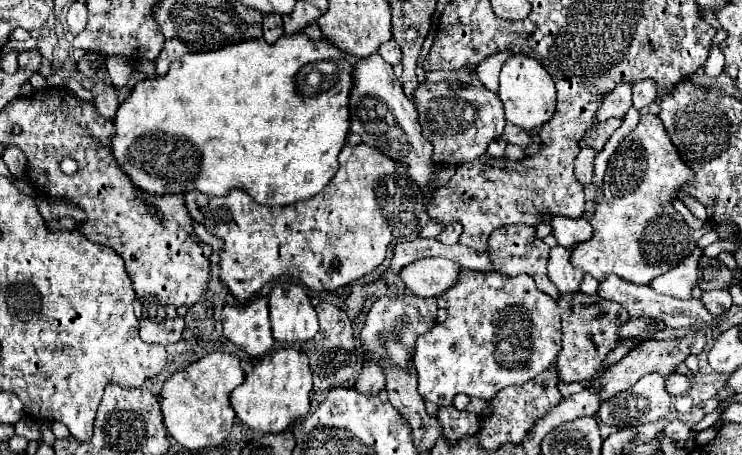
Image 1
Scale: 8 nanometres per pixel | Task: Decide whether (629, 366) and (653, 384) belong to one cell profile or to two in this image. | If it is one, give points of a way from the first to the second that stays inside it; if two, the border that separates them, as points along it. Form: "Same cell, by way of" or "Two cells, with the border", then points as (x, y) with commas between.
Two cells, with the border (603, 400), (611, 399), (618, 395), (618, 393), (627, 391), (642, 377), (650, 373), (666, 378)

